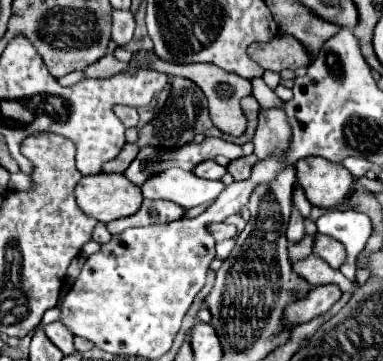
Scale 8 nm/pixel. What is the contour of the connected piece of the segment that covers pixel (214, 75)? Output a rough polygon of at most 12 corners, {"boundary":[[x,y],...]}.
{"boundary":[[152,51],[150,67],[180,75],[206,93],[220,131],[244,133],[240,99],[250,81],[208,63],[172,65]]}

